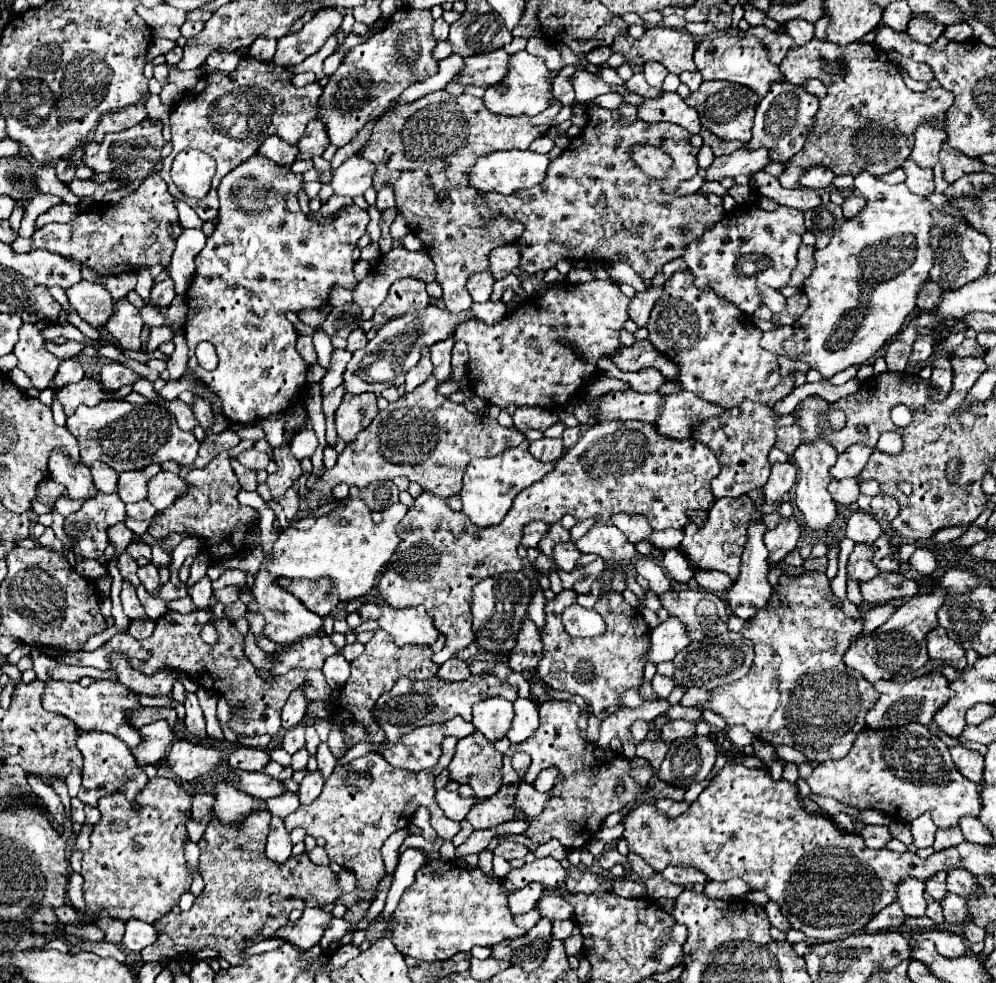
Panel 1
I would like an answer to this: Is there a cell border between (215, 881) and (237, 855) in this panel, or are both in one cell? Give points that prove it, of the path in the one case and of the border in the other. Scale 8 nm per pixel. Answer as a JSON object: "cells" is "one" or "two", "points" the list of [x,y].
{"cells":"one","points":[[224,865]]}

